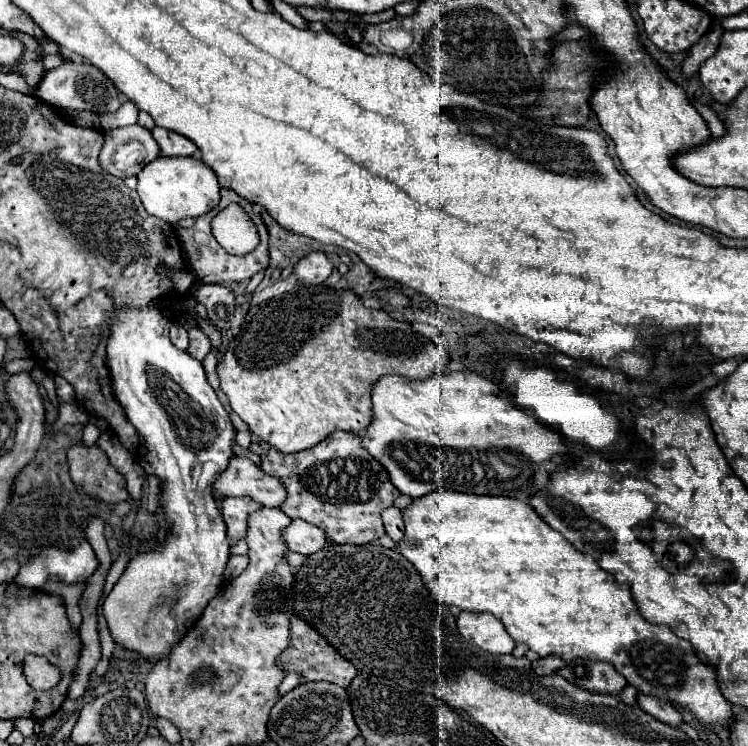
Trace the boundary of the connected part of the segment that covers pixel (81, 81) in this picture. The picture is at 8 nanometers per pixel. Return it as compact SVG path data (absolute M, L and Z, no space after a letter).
M64 55L64 63L56 69L46 71L36 93L44 93L44 101L62 109L88 109L92 113L114 113L120 107L118 89L114 83L94 65Z

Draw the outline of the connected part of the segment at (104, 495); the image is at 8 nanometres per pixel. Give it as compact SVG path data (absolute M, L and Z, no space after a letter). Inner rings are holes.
M74 445L68 449L70 475L90 497L112 505L129 499L124 477L110 465L108 455L98 447Z

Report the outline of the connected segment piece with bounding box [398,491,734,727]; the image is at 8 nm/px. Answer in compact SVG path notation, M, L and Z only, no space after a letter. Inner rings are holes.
M432 491L414 499L402 515L406 531L398 549L416 567L438 603L456 605L470 613L492 613L516 643L528 645L540 657L556 655L564 661L572 661L574 657L608 661L640 693L678 703L712 725L728 727L732 723L732 705L722 697L714 671L698 661L690 643L678 639L666 625L648 623L634 603L630 585L620 585L590 555L580 553L558 531L548 527L528 503L510 497Z

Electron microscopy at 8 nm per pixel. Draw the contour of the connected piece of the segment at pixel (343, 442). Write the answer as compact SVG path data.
M334 431L316 447L298 453L280 453L270 447L262 453L260 469L286 487L288 497L280 509L290 519L304 519L320 527L334 543L364 545L380 539L386 533L382 511L392 507L400 495L384 465L360 445L360 435L350 431Z

